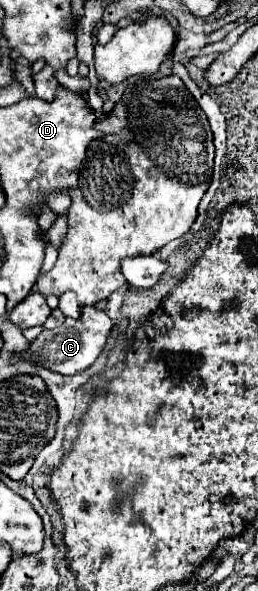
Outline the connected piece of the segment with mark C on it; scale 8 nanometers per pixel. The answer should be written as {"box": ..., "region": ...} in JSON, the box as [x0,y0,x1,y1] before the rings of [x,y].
{"box":[29,306,113,376],"region":[[[83,306],[79,320],[65,318],[65,322],[59,328],[43,330],[37,336],[37,340],[31,342],[29,358],[33,362],[39,362],[41,366],[47,366],[49,370],[55,370],[65,376],[73,376],[77,372],[87,370],[99,358],[111,330],[113,330],[113,320],[105,312],[95,310],[93,306]]]}

